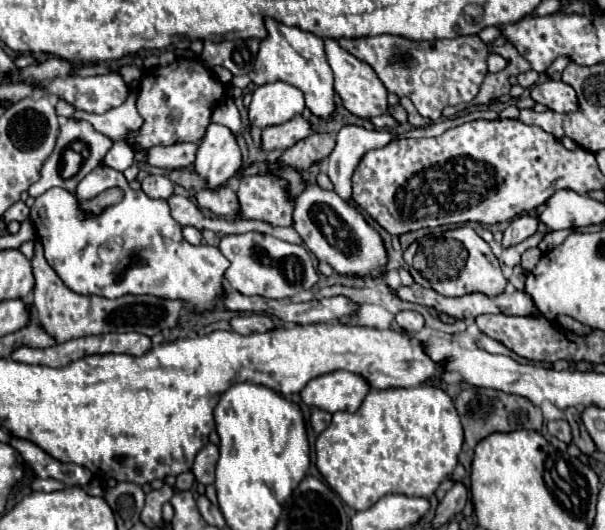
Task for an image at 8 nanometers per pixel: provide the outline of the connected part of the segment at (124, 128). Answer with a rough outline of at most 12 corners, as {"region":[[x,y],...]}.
{"region":[[137,94],[105,114],[77,110],[87,120],[113,142],[125,140],[143,126],[135,108]]}

